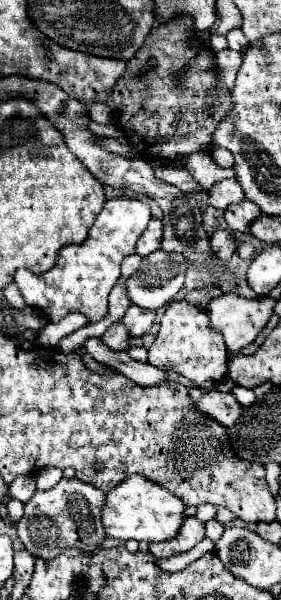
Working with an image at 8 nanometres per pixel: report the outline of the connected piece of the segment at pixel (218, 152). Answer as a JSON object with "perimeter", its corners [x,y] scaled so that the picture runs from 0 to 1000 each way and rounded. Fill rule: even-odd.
{"perimeter":[[[769,247],[751,257],[758,270],[790,280],[819,280],[833,273],[833,263],[819,252],[797,247]]]}

